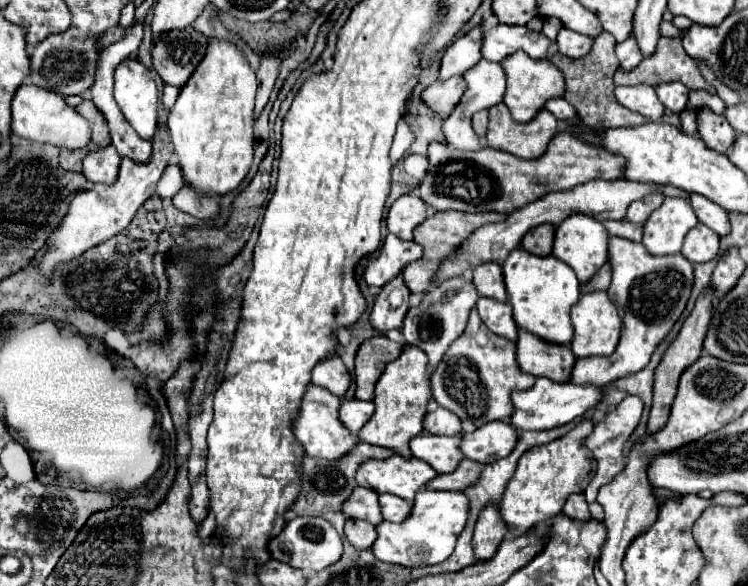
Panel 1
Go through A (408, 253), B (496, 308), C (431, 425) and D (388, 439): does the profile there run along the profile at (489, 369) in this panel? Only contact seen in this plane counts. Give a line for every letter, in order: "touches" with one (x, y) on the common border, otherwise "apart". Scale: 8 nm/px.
A: apart
B: touches (490, 329)
C: touches (451, 411)
D: touches (430, 385)

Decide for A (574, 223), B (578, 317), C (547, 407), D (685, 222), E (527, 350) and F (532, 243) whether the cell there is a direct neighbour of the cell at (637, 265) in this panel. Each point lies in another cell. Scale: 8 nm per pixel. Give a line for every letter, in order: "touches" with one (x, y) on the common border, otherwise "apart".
A: touches (607, 249)
B: touches (619, 333)
C: touches (584, 384)
D: touches (656, 254)
E: touches (571, 369)
F: apart

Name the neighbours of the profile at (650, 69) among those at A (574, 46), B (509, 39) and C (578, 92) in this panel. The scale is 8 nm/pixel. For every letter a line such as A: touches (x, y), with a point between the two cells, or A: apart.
A: apart
B: apart
C: touches (613, 76)

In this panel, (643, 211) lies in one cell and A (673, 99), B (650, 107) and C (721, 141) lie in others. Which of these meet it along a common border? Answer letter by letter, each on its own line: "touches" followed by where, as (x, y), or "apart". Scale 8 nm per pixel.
A: apart
B: apart
C: apart

